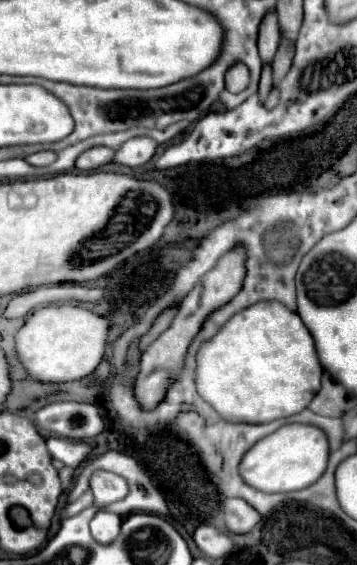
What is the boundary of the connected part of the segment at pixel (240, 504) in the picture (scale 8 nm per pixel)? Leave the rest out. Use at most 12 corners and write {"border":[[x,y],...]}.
{"border":[[242,498],[224,500],[226,528],[250,532],[260,514]]}

